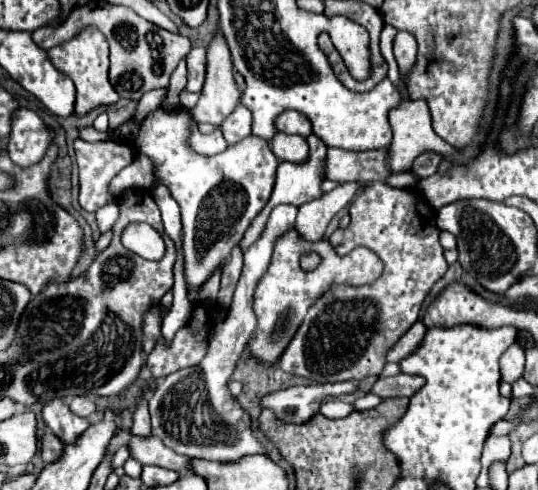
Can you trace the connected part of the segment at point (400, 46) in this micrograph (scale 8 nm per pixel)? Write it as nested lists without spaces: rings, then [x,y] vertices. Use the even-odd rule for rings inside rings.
[[[399,31],[393,39],[393,55],[395,55],[395,61],[399,65],[399,73],[403,77],[415,65],[415,59],[417,59],[415,37],[407,31]]]

